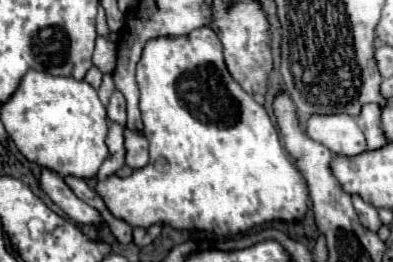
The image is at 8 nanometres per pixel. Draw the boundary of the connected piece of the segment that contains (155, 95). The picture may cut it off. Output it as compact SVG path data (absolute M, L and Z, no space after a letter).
M210 26L188 36L148 42L136 68L136 84L140 88L144 136L150 142L150 162L128 178L110 176L98 182L96 192L116 218L126 220L130 226L168 224L176 230L204 230L218 236L234 236L268 222L302 222L306 218L310 208L308 182L286 156L264 106L256 104L230 76L222 56L222 42Z

